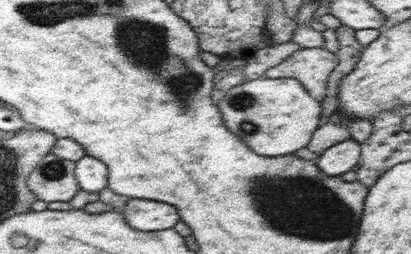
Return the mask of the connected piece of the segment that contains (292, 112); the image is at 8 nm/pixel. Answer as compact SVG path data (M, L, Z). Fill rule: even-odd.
M260 77L248 82L242 82L225 92L224 97L217 103L226 127L236 133L242 141L250 145L258 155L278 157L295 153L302 147L307 147L312 134L319 128L318 121L322 112L321 102L316 101L306 88L294 78L266 78Z

